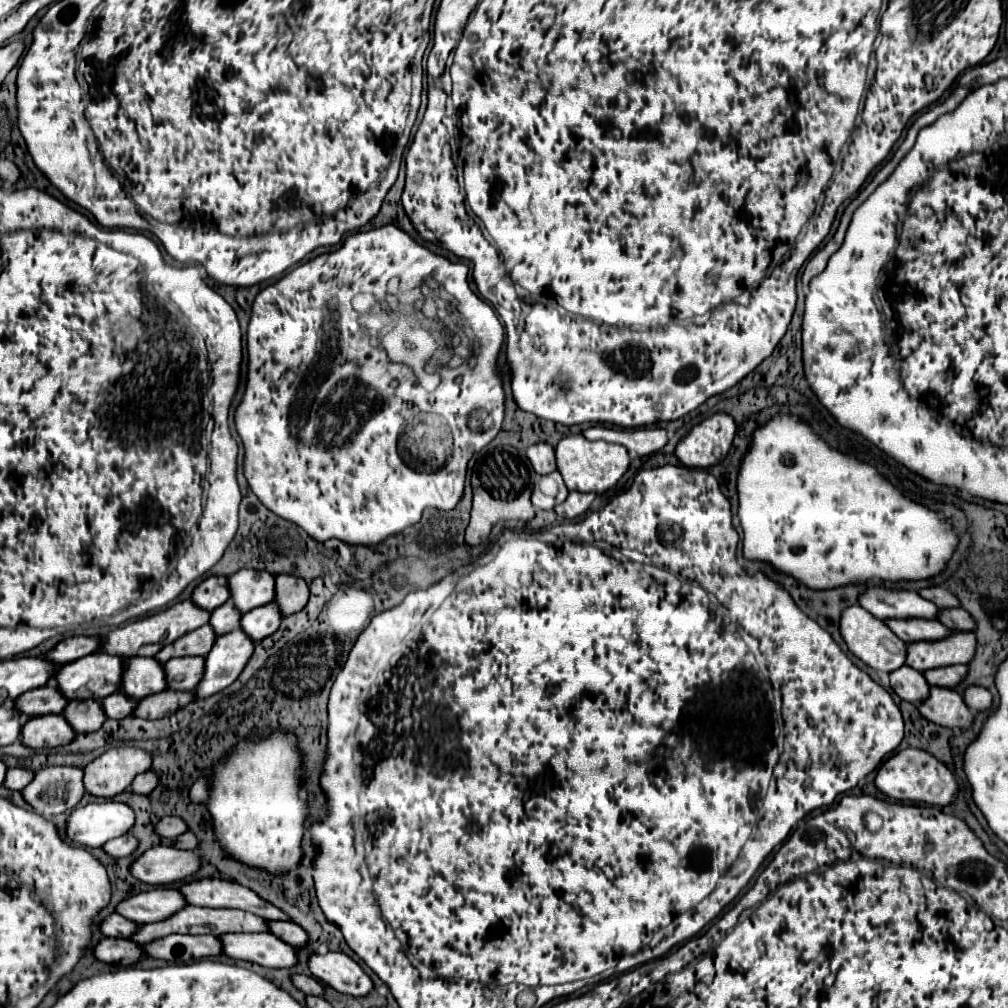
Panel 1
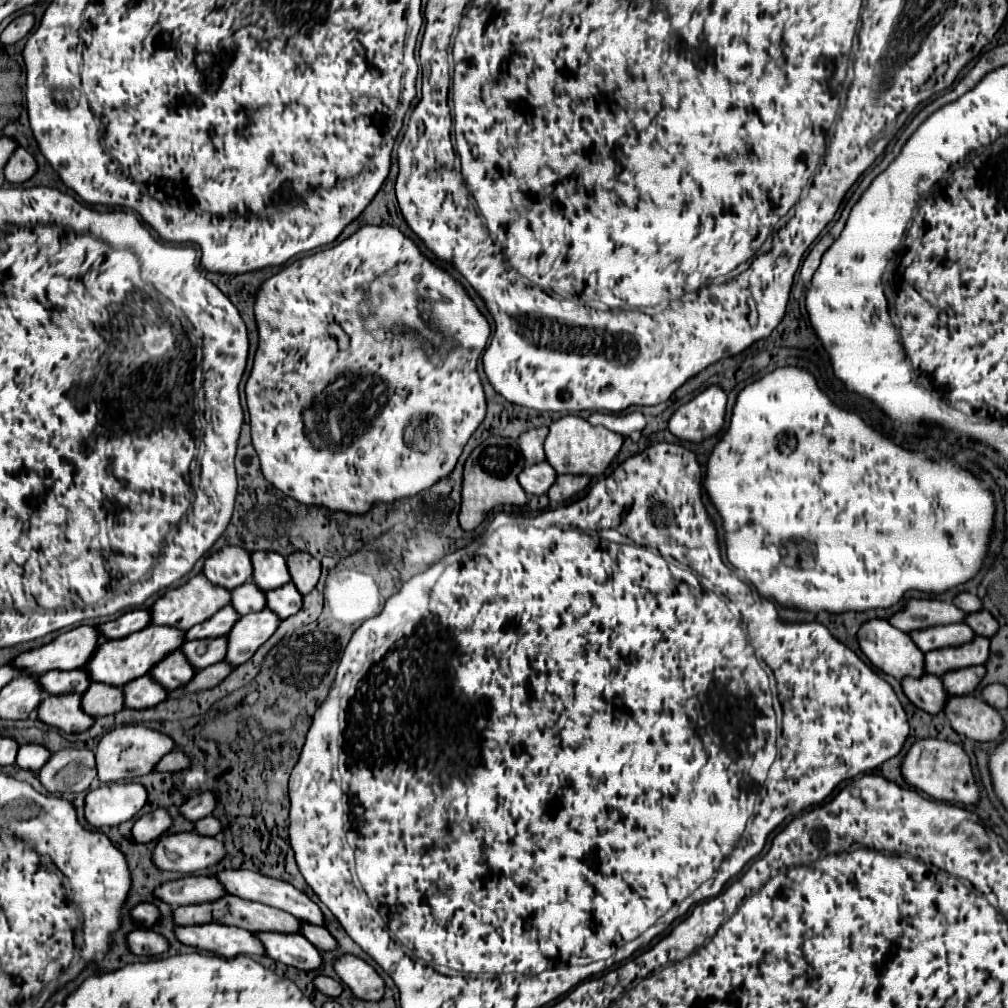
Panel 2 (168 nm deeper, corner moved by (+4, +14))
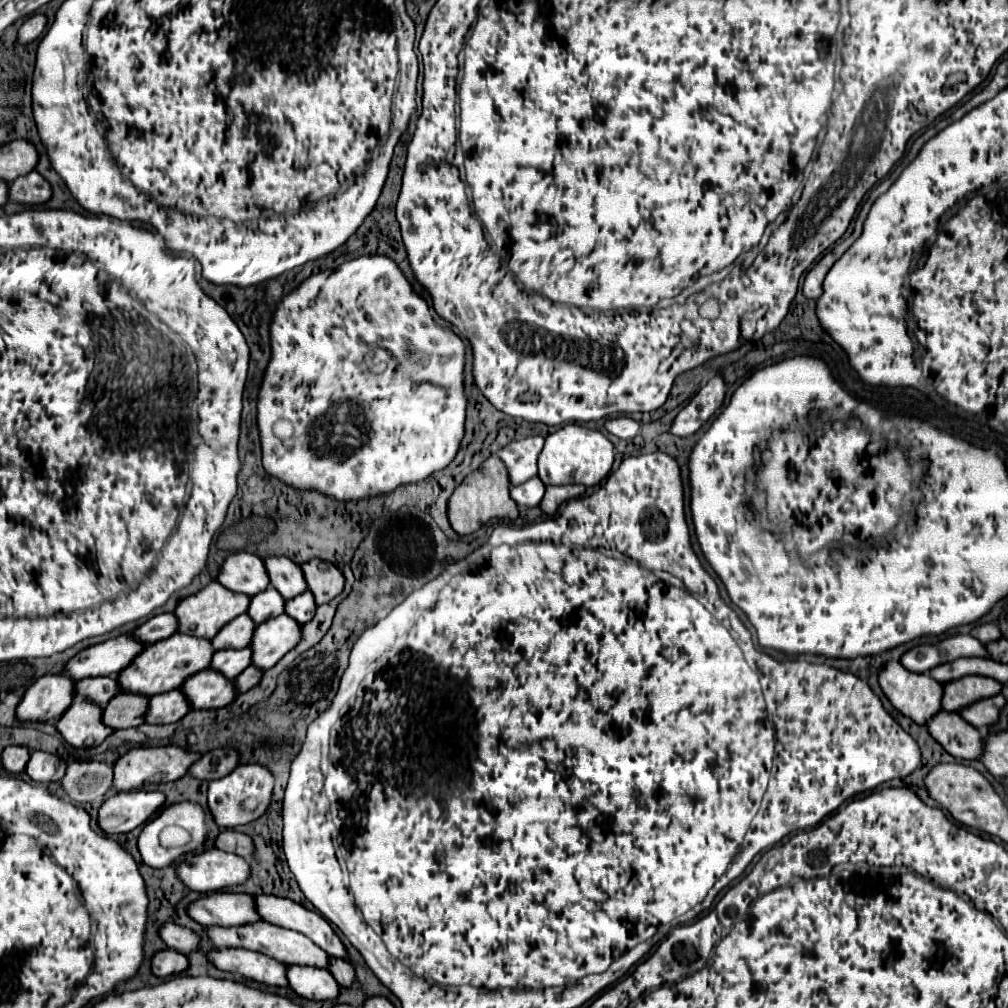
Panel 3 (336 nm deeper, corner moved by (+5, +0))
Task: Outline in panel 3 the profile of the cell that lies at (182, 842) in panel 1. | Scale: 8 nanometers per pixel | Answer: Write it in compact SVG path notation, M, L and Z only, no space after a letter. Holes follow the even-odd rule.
M225 830L215 838L215 848L221 848L223 852L233 852L237 856L243 856L249 860L253 854L253 842L247 834L241 834L237 830Z

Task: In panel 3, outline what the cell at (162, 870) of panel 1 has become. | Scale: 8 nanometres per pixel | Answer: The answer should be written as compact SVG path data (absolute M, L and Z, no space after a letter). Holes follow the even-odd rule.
M211 848L181 860L175 866L175 872L189 890L209 894L245 882L249 864L237 854L225 854L223 850Z

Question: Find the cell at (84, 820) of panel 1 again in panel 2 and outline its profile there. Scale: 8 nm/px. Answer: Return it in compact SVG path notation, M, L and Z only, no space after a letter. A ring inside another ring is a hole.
M110 782L90 790L84 804L86 820L94 828L118 826L134 818L146 804L146 788L138 782Z

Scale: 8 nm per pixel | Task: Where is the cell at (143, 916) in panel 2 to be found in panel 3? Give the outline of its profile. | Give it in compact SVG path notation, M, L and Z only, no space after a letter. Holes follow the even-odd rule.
M165 922L159 928L159 936L169 948L173 948L177 952L183 952L183 954L189 954L199 942L199 938L191 930L183 928L183 926L175 924L175 922Z

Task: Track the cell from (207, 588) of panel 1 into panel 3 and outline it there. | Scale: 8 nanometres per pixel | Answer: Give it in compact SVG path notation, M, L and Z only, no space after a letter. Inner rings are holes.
M237 552L225 558L217 582L231 592L255 596L269 584L263 560L249 552Z

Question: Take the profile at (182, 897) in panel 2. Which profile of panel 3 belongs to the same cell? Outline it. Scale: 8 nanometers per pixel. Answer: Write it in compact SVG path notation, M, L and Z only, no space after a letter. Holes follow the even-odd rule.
M211 892L189 904L187 914L201 926L237 926L259 920L253 898L235 892Z

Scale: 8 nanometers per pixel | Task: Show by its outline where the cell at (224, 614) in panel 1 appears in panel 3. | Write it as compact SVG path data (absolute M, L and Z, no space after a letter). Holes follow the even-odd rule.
M267 588L265 592L251 598L247 614L255 624L261 624L261 622L265 622L269 618L281 616L283 606L285 606L285 600L275 592L275 588Z

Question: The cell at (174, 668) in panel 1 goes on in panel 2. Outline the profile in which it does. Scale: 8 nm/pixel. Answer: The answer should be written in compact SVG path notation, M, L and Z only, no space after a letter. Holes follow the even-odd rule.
M226 636L220 638L206 638L206 640L192 640L182 646L182 652L186 658L198 668L212 666L216 662L222 662L226 656Z

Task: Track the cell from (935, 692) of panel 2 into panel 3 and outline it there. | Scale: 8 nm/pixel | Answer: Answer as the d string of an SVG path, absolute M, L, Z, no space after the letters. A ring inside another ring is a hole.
M939 710L933 718L927 720L929 734L955 758L973 760L981 756L981 740L983 734L971 726L969 722L961 720L957 712Z

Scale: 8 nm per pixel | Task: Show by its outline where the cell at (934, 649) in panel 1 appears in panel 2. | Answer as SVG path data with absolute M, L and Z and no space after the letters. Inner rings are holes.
M976 636L974 642L958 648L942 648L926 652L926 672L942 678L946 670L960 670L966 666L984 664L990 652L990 642L984 636Z

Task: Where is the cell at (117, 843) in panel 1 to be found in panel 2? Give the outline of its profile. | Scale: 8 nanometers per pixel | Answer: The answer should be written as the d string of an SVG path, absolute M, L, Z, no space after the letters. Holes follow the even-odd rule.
M158 808L158 810L150 812L150 814L140 816L140 818L134 822L132 836L134 836L136 842L148 844L148 842L158 840L170 826L172 826L172 816L168 814L168 810Z

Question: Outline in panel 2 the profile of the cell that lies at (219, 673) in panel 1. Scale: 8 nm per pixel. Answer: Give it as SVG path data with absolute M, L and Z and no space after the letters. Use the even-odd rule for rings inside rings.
M268 608L242 616L228 634L230 640L226 662L230 662L232 666L240 666L242 662L250 660L256 650L278 630L278 624L280 618Z

